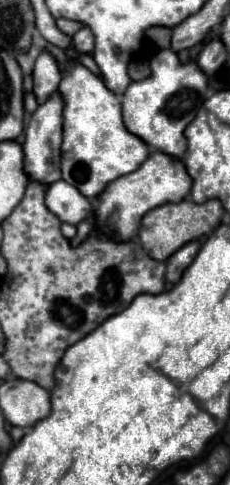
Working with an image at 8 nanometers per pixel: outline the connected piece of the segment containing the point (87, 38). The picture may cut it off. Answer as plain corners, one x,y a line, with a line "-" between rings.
81,28
79,32
75,32
71,36
71,48
79,54
89,54
93,50
95,42
93,42
93,34
89,28

